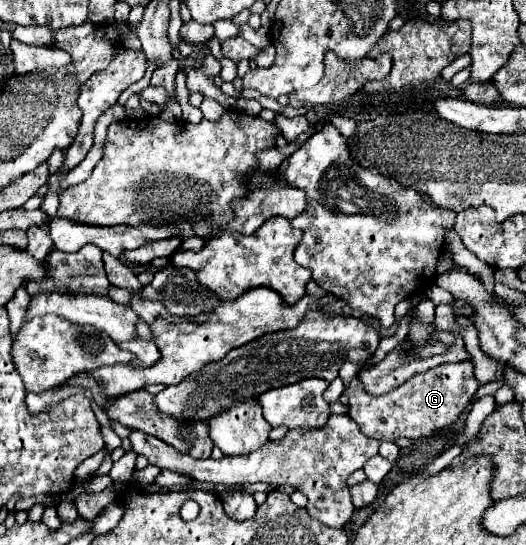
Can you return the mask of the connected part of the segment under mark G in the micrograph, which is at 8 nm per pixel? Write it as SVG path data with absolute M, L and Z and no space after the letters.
M460 361L438 365L422 375L414 375L400 387L378 397L366 393L364 385L358 381L358 375L354 375L350 385L346 387L346 395L350 403L350 415L352 419L356 419L358 427L372 439L394 443L400 437L430 437L434 431L454 423L470 403L472 395L478 391L478 387L480 385L474 377L474 365L470 361Z

